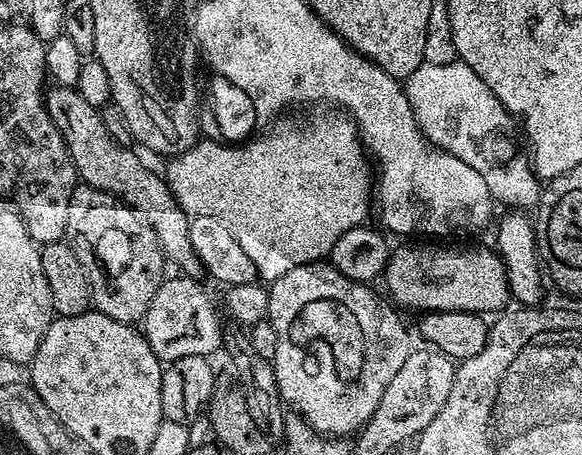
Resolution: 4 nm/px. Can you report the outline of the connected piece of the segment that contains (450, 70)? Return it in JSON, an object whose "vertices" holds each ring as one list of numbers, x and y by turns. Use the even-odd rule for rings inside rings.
{"vertices":[[457,62,446,66,426,63,418,66,406,81,406,91,416,124,425,138,435,148,454,154,454,158,462,158,466,166,484,172,486,166,480,161,480,139,499,133,503,129,500,127,510,120,502,102,494,98,494,90,490,90,470,66]]}

